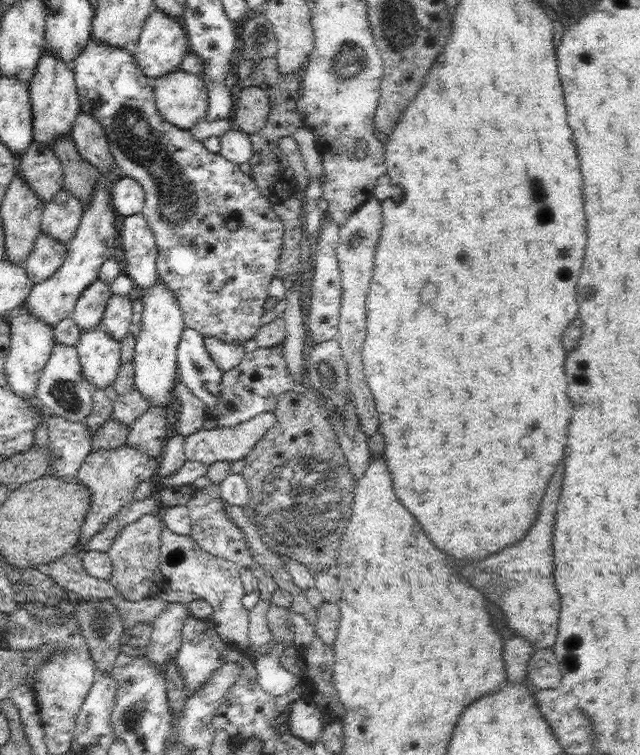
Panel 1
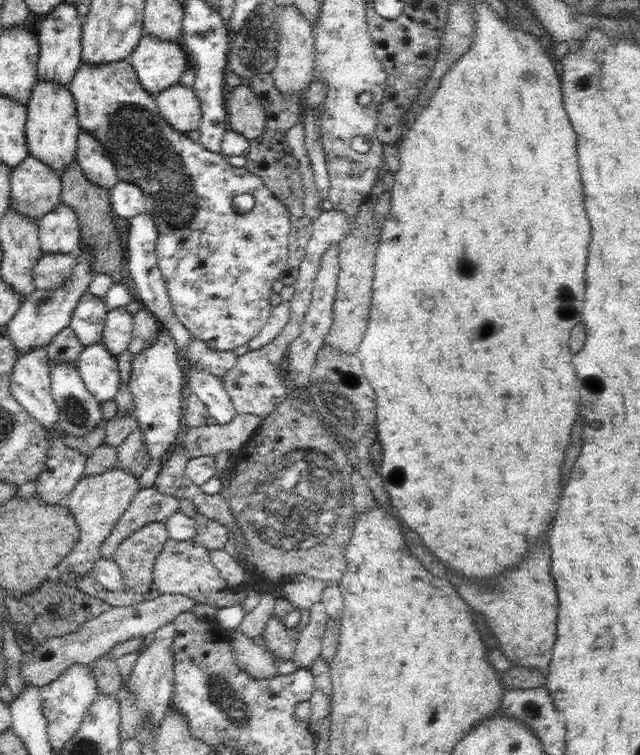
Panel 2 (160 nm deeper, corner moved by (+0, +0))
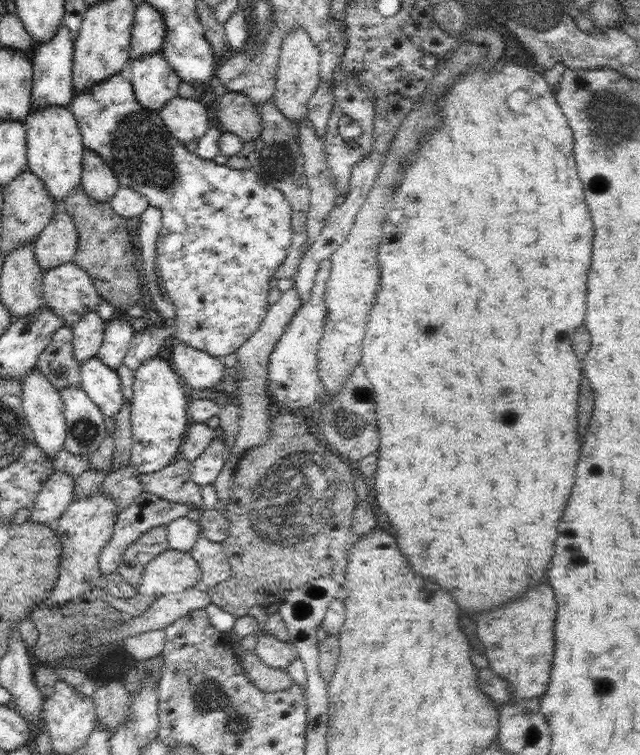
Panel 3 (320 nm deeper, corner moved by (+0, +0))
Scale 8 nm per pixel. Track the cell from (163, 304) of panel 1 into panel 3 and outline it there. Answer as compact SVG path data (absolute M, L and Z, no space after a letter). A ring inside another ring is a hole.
M159 354L143 362L135 371L131 399L131 464L139 474L163 470L180 457L178 449L190 424L187 420L189 398L178 383L180 379L170 362Z

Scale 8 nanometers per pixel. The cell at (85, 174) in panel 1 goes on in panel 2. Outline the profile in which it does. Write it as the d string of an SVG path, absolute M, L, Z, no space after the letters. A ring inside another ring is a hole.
M75 160L62 171L61 175L61 202L67 204L78 217L81 242L78 249L91 248L91 272L109 274L113 282L123 280L122 258L126 257L125 249L120 246L120 235L114 223L115 214L111 209L109 189L94 184L82 173L81 166Z

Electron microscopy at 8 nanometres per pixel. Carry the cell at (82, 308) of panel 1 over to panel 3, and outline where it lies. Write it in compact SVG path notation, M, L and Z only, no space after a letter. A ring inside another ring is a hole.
M96 310L85 312L73 326L73 353L78 362L84 364L86 360L97 356L105 328L106 322L96 313Z

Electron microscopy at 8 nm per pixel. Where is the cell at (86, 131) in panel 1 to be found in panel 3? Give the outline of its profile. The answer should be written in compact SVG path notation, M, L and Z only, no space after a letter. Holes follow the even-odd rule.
M85 148L82 159L81 187L96 202L109 201L120 186L118 179L96 152Z

